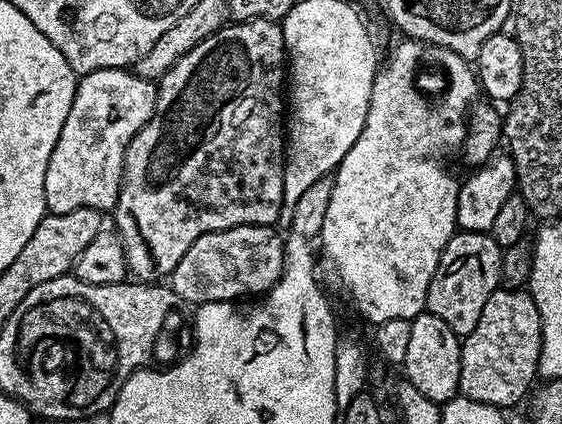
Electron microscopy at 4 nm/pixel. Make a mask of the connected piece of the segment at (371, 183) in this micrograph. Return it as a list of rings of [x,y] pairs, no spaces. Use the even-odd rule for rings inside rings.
[[[408,37],[400,41],[402,43],[394,45],[389,60],[386,63],[384,60],[373,78],[363,133],[359,133],[355,145],[347,149],[347,157],[343,157],[332,176],[331,205],[327,205],[327,217],[323,217],[319,236],[320,250],[322,247],[329,254],[342,285],[349,287],[349,299],[354,309],[369,325],[396,319],[412,320],[425,311],[427,289],[431,285],[431,277],[435,277],[439,257],[454,231],[458,230],[459,179],[449,172],[445,158],[452,147],[460,148],[464,144],[467,112],[479,95],[479,80],[470,60],[434,43],[421,43]],[[417,62],[445,71],[449,78],[449,88],[438,103],[432,103],[427,96],[417,92],[413,84]]]

